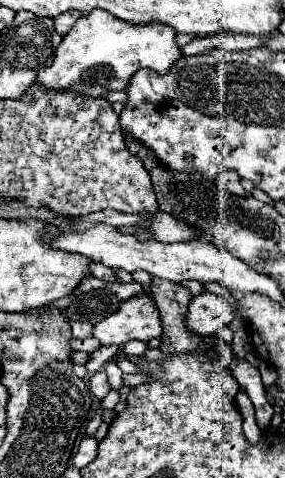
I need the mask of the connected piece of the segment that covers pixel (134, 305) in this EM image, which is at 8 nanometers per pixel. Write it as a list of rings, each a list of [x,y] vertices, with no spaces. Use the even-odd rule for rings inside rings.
[[[143,292],[121,302],[119,310],[95,324],[93,336],[105,344],[125,344],[129,340],[161,338],[163,324],[153,300]]]

